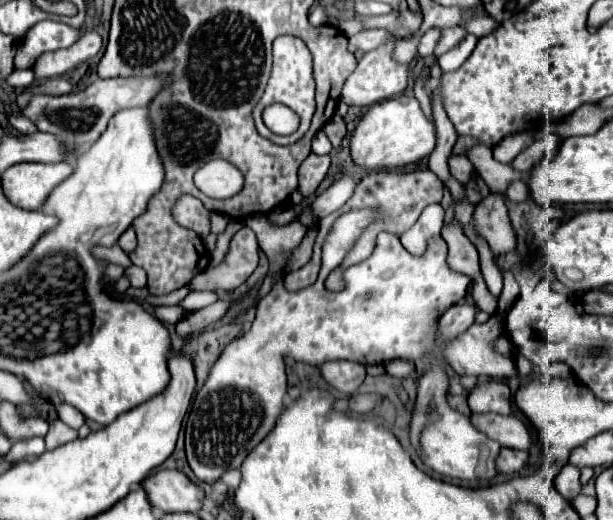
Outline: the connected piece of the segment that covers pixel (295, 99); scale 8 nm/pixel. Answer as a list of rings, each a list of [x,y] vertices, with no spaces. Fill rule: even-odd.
[[[278,36],[278,38],[274,40],[274,46],[272,46],[272,56],[274,56],[272,74],[270,74],[270,80],[268,80],[268,84],[266,84],[266,90],[264,90],[260,102],[258,102],[258,104],[254,106],[254,110],[252,110],[252,118],[254,118],[256,130],[258,130],[260,136],[272,140],[274,144],[286,146],[286,144],[298,142],[298,140],[306,134],[306,130],[308,130],[308,126],[310,126],[312,116],[316,110],[315,81],[312,69],[313,62],[312,56],[310,56],[310,50],[306,48],[306,44],[304,44],[300,38],[294,38],[294,36]],[[272,102],[282,102],[282,104],[286,104],[288,108],[298,114],[300,126],[298,126],[298,130],[296,130],[294,134],[290,134],[290,136],[276,136],[276,134],[272,134],[272,132],[264,126],[264,122],[262,122],[262,110],[264,110],[266,104],[272,104]]]

